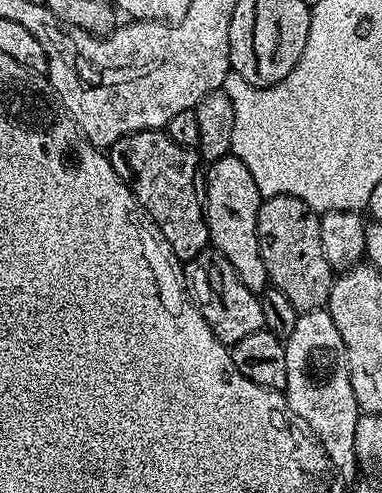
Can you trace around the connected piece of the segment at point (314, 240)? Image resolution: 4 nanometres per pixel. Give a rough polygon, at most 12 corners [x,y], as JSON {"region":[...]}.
{"region":[[297,196],[262,199],[267,281],[298,312],[324,309],[333,271],[320,215]]}

